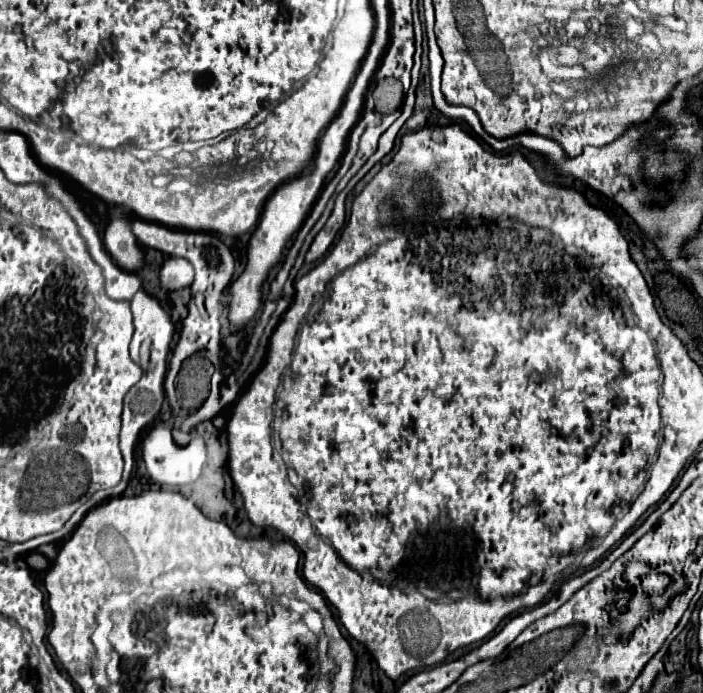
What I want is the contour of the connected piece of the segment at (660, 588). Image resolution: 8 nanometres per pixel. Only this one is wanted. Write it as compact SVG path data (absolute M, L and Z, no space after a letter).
M643 574L641 576L641 586L649 596L663 594L671 582L673 582L673 578L667 574Z

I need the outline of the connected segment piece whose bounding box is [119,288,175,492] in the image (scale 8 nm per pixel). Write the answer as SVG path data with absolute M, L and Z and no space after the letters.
M143 288L133 296L131 300L131 312L133 312L133 324L135 324L135 334L131 340L131 358L135 364L143 368L143 378L127 392L125 396L125 406L123 406L123 426L121 426L121 454L125 460L122 479L119 484L123 492L127 488L135 467L134 458L139 438L145 428L149 428L155 420L155 416L161 410L163 404L163 380L167 372L167 354L171 350L171 340L175 334L175 326L165 312L165 308L159 304L157 298L147 294Z

